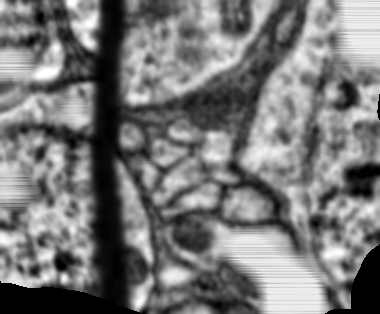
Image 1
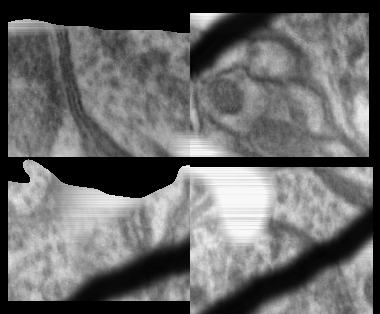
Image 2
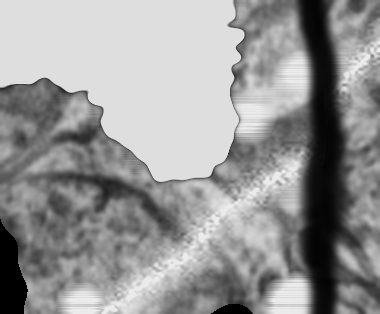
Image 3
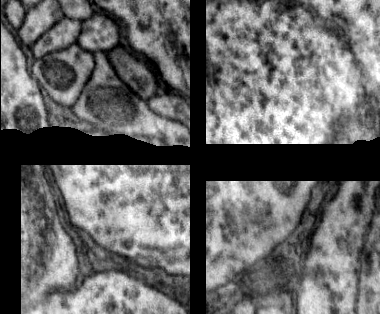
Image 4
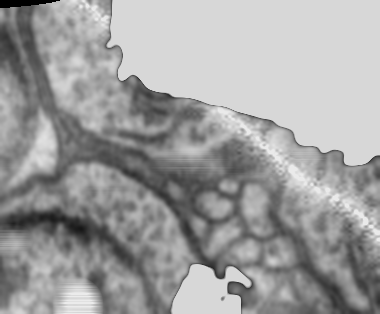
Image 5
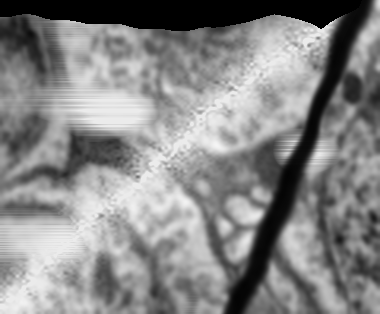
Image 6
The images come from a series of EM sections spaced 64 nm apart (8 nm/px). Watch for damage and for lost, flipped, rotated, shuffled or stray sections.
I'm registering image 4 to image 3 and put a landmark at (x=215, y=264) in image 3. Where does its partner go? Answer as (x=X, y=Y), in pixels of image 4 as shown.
(x=368, y=88)

